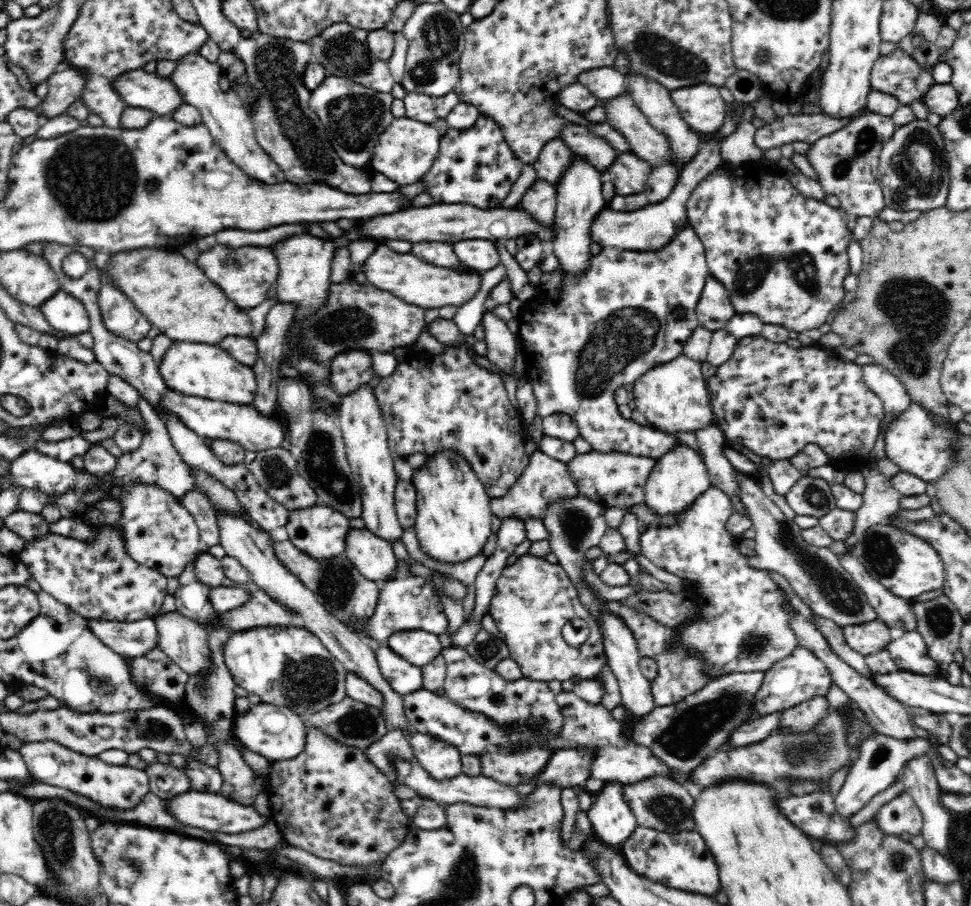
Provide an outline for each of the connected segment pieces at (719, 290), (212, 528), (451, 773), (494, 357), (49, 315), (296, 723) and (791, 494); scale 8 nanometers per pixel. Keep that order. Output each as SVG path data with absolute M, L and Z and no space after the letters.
M711 274L706 276L705 286L696 307L700 327L711 331L724 329L726 323L736 314L724 284Z
M196 488L181 498L182 505L194 515L203 547L207 549L220 544L220 530L213 503L204 493L198 492Z
M420 732L415 733L409 743L419 764L430 776L444 780L463 774L462 754L455 745Z
M493 312L484 313L480 324L485 332L488 360L508 374L514 366L518 339L515 339L506 321Z
M60 290L40 306L52 328L68 335L89 332L91 325L86 307L76 297Z
M266 702L252 704L246 712L235 715L233 735L249 751L273 761L291 759L304 750L307 730L300 715L285 706L276 706Z
M804 474L784 495L797 516L814 516L820 519L837 508L830 485L822 478Z

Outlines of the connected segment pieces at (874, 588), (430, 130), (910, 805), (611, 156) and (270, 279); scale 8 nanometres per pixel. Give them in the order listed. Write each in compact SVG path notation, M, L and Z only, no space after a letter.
M853 556L841 558L842 567L864 591L868 603L874 607L878 620L886 624L897 639L906 632L917 631L918 620L913 611L912 600L892 594L888 588L870 576L866 568Z
M406 116L394 119L388 128L381 132L374 150L370 169L380 172L401 187L421 180L436 160L440 148L440 134L434 125L426 124Z
M905 791L880 806L870 819L885 835L921 834L923 814L914 799Z
M570 123L563 128L561 138L572 153L585 162L592 163L600 174L607 175L609 166L614 163L619 153L610 143L594 134L590 127Z
M216 244L211 250L200 253L196 264L212 282L218 284L230 300L247 310L262 304L280 275L276 255L268 247L245 246L230 249Z

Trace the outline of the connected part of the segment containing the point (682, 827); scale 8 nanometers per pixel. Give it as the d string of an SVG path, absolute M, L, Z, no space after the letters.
M655 775L636 783L624 783L622 786L624 803L634 813L638 826L653 828L657 831L676 834L682 831L696 831L696 823L692 822L692 804L694 799L686 788L668 776Z

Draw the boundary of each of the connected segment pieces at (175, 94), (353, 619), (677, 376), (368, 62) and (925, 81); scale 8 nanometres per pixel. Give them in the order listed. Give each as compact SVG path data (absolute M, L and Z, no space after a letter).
M143 69L120 74L111 86L127 106L146 108L157 116L171 117L183 103L179 91L168 77L148 74Z
M289 540L284 542L275 542L276 557L282 561L282 564L297 576L311 591L316 595L326 610L342 622L345 626L351 628L354 632L361 635L366 642L376 647L372 635L366 631L366 624L370 622L369 618L374 614L381 584L368 580L360 575L360 572L345 558L345 554L336 556L332 560L313 560L304 552L297 550L296 545Z
M684 353L666 364L646 370L633 382L636 410L642 412L654 428L668 432L695 432L715 420L707 383L700 371L701 362Z
M338 23L328 26L321 34L307 41L311 46L314 61L324 66L326 75L348 78L361 86L383 94L392 94L395 81L390 64L379 60L368 47L369 31L353 28L350 24Z
M900 48L876 60L871 78L872 89L896 95L902 105L922 100L936 84L932 71L924 69L921 63L916 62L916 58Z

